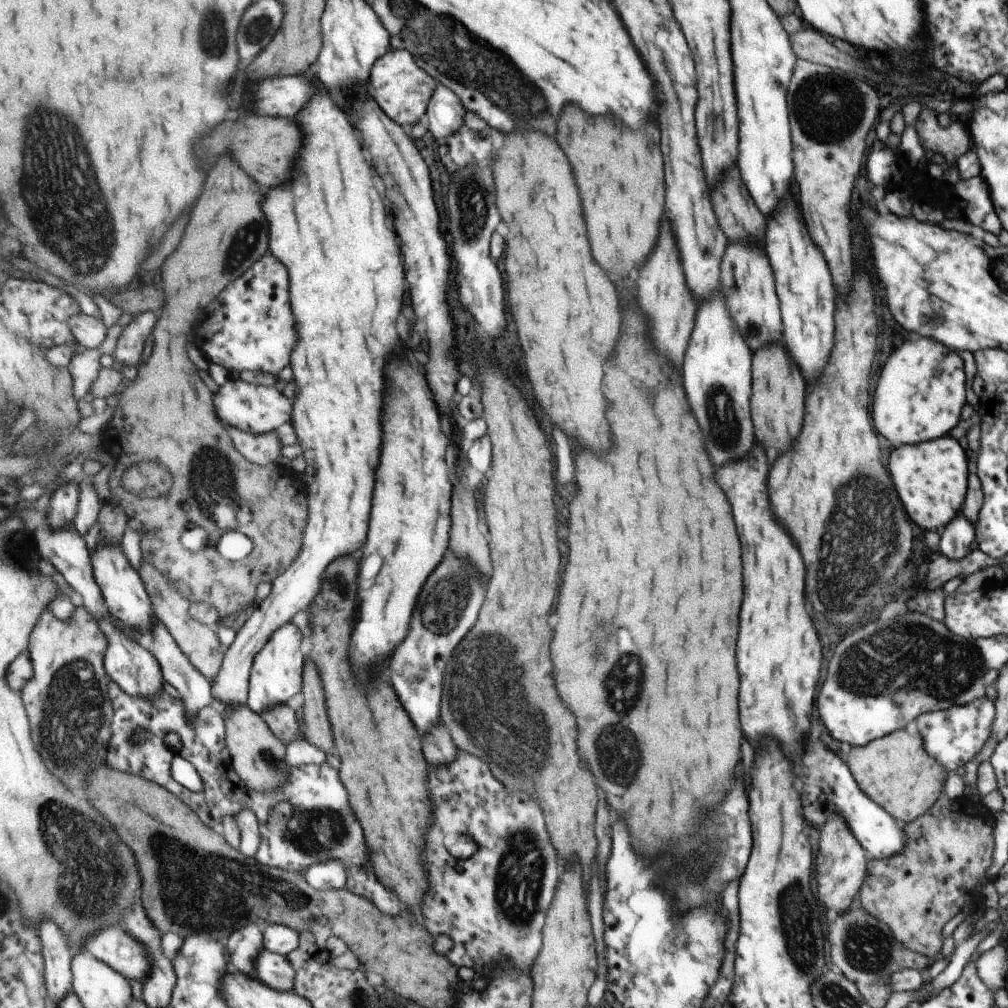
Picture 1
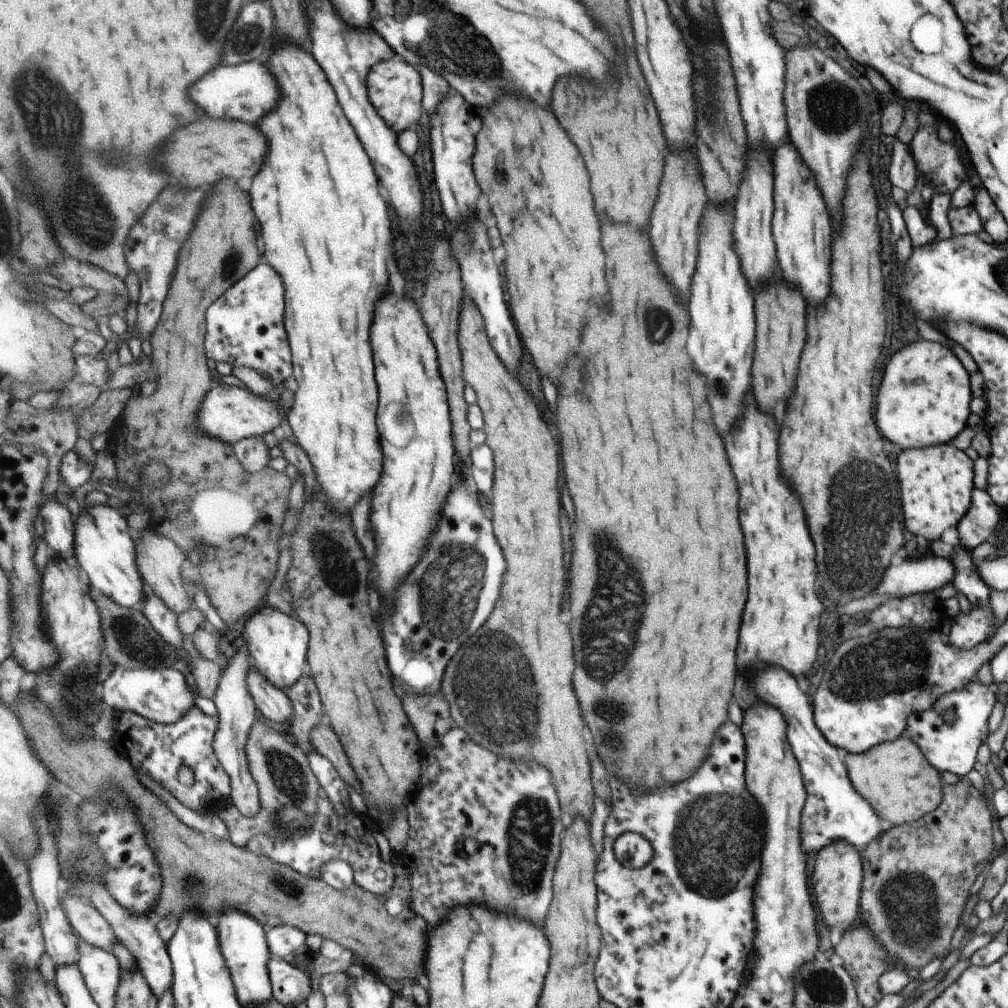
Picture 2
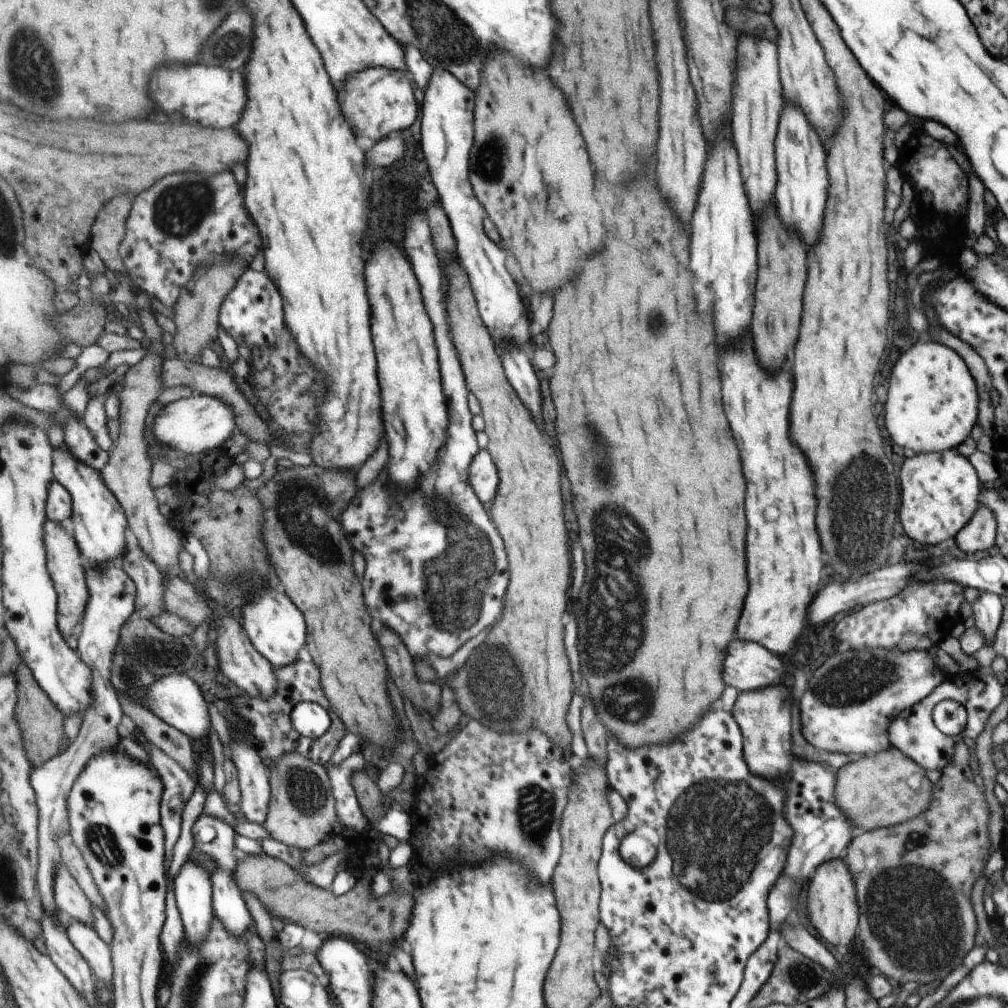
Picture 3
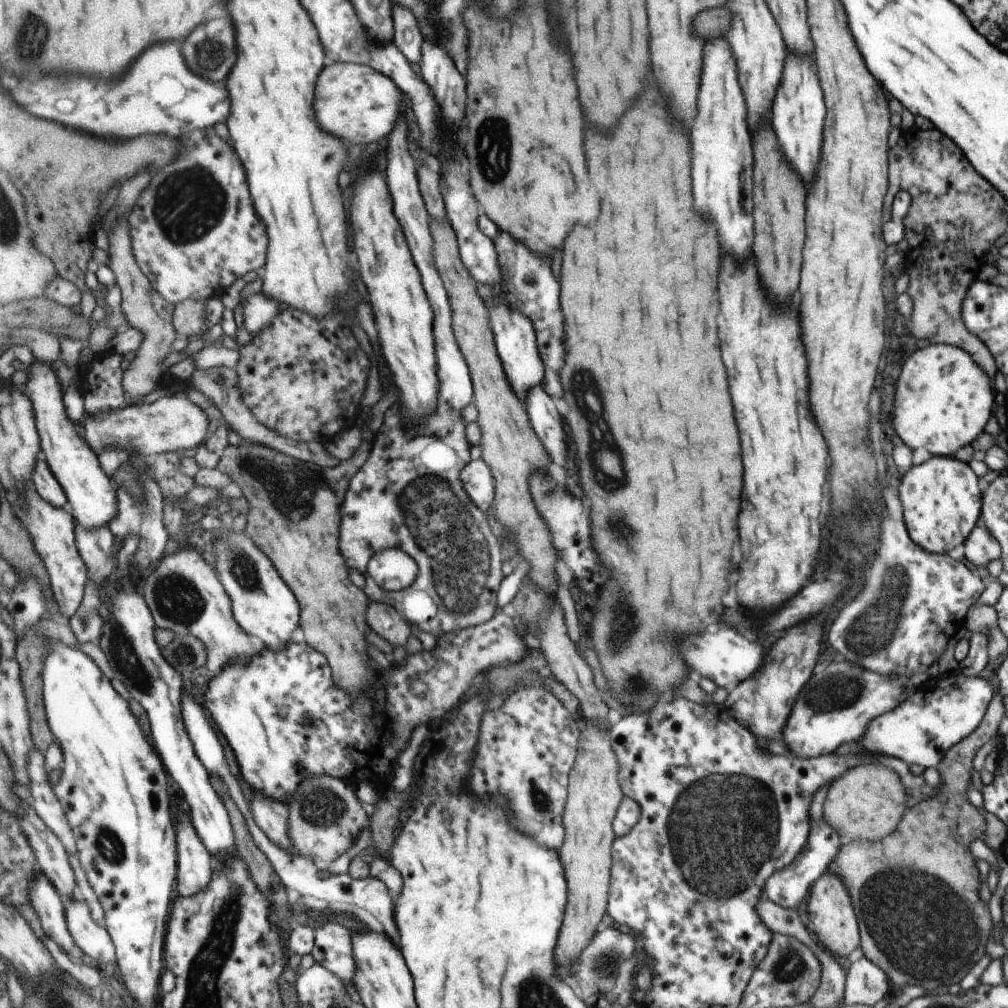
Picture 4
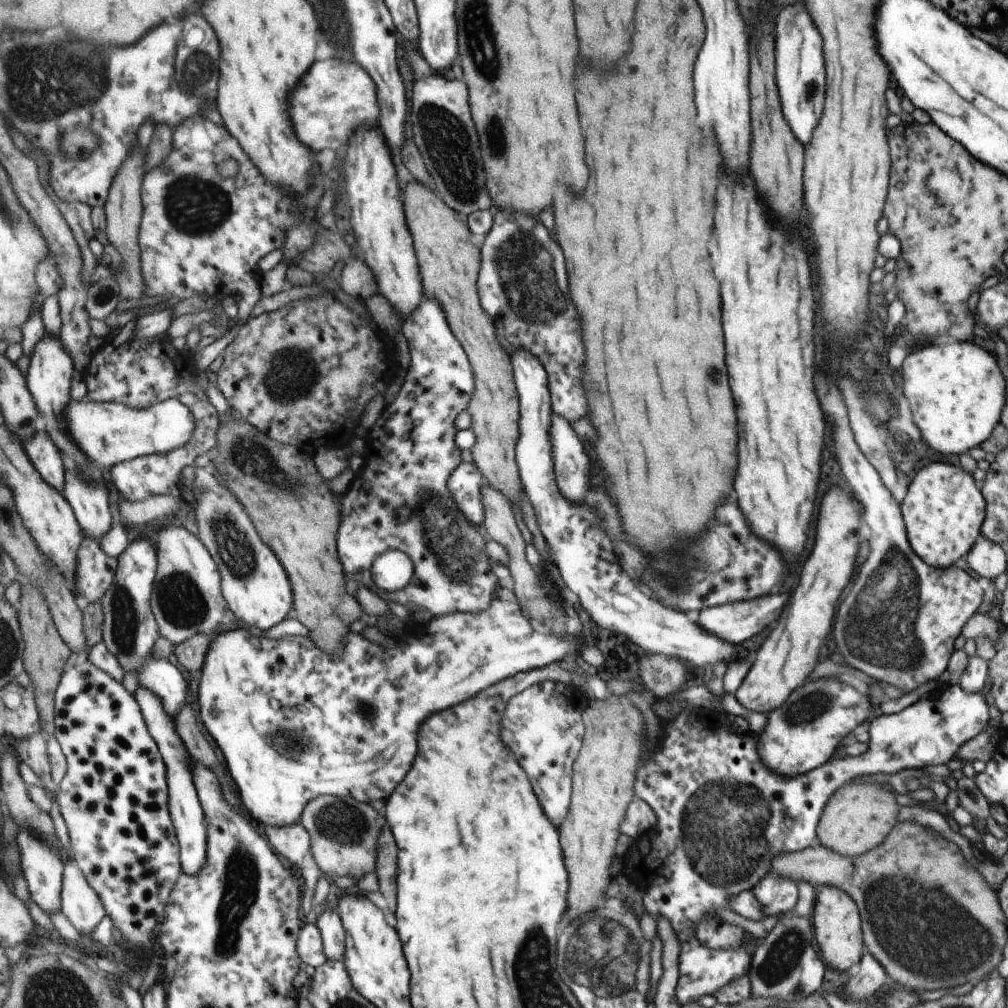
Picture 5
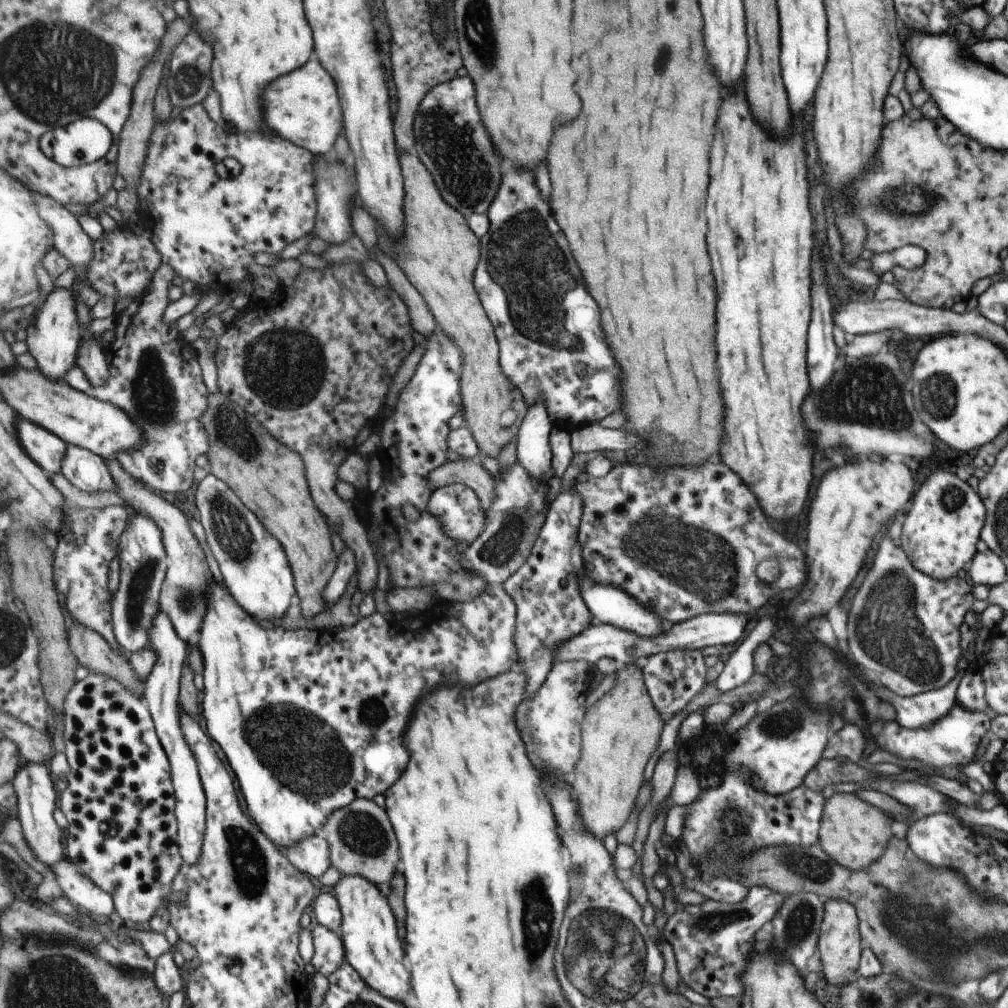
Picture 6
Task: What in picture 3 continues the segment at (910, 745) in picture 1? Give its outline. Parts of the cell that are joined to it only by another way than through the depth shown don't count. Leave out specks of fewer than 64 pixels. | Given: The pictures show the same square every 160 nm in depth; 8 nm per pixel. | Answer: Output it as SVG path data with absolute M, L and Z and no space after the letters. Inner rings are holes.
M891 746L883 752L867 754L857 761L842 765L838 768L835 778L835 802L845 816L855 824L855 827L859 827L859 830L872 831L908 821L927 810L929 802L931 802L932 785L925 777L924 768Z

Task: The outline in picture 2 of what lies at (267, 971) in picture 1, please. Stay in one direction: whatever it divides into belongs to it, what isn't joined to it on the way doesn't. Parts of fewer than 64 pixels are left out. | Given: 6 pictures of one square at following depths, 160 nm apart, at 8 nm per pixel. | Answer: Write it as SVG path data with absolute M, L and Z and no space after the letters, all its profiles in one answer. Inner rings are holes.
M273 957L269 963L274 998L292 1007L305 1002L311 996L309 974L291 966L288 960Z

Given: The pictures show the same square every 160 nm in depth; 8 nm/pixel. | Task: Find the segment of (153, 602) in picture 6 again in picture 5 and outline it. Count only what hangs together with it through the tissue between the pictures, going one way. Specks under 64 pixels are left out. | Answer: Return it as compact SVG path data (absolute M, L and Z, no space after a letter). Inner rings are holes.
M134 536L129 548L118 558L118 567L114 586L106 592L102 598L104 610L103 636L109 647L109 650L116 656L118 661L125 667L126 672L136 671L139 686L149 688L155 694L158 694L163 700L168 713L174 717L185 707L187 700L187 682L183 672L177 668L176 664L171 664L168 659L153 660L151 658L151 650L155 646L155 642L162 636L159 623L154 615L151 606L151 597L154 590L154 582L158 574L158 547L146 536Z

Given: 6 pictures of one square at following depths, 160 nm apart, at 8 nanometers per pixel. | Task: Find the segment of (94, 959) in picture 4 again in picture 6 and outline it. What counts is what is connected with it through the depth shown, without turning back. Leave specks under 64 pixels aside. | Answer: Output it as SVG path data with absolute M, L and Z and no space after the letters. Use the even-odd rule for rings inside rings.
M69 858L61 859L55 864L53 872L62 895L79 911L99 914L107 919L116 910L111 893L97 886Z

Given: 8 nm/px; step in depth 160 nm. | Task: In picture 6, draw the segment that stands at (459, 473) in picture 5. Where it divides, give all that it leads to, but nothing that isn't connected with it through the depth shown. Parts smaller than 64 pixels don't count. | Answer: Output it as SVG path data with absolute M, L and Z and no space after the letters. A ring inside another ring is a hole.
M455 483L433 490L429 510L442 521L446 535L459 542L461 548L472 545L485 532L486 510L478 492L470 486Z

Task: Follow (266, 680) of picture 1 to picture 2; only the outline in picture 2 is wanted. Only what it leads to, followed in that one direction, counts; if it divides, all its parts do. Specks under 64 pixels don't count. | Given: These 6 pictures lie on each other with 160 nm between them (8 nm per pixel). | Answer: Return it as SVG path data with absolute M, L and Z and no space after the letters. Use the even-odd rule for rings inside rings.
M263 606L245 622L243 639L251 660L269 682L283 690L293 687L303 677L303 664L308 660L309 651L309 630L305 626L294 613L271 606Z

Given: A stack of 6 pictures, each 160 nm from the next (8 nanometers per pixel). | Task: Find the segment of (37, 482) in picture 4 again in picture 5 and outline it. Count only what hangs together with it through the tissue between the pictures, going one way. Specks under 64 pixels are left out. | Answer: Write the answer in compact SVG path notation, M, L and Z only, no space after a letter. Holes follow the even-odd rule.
M39 431L23 443L26 453L44 479L63 492L66 485L66 470L61 456L62 450L52 441L49 431Z

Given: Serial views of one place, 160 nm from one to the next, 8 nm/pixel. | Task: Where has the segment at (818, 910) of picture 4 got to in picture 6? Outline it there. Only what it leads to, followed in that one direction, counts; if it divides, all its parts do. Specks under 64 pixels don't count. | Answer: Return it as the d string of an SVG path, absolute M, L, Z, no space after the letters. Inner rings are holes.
M826 899L822 921L820 922L818 939L816 942L822 966L822 976L829 985L841 986L847 984L851 974L858 968L859 936L857 936L857 917L855 907L847 901Z

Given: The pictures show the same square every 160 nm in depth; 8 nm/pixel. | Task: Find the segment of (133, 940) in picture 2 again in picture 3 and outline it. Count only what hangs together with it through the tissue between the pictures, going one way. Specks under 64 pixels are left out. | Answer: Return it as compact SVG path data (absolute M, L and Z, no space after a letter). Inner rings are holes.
M71 833L61 835L58 838L58 845L62 852L62 862L69 867L69 870L74 874L77 882L92 900L92 903L104 912L108 918L105 898L103 898L99 887L95 884L93 875L87 866L87 861L79 847L75 844Z

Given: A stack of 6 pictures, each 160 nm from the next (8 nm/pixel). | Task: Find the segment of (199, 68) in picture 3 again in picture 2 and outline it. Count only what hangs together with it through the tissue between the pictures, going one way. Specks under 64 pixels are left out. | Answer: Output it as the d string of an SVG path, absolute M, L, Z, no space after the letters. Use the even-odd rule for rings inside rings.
M245 62L241 66L223 66L215 68L211 76L203 76L199 84L193 88L193 100L213 118L225 120L243 120L243 122L257 122L263 118L271 108L279 104L281 92L277 80L261 62Z

